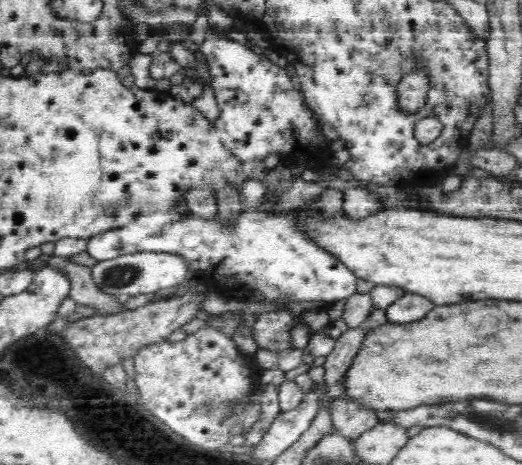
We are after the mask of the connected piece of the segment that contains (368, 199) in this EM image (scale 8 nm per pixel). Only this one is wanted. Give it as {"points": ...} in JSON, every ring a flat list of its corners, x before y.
{"points":[[358,187,343,192,342,215,350,221,362,221,380,209,380,200,375,192]]}

